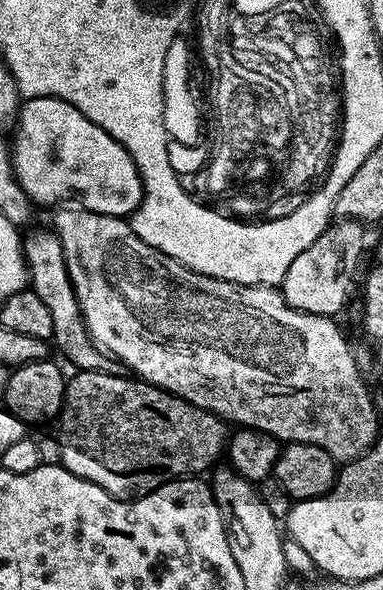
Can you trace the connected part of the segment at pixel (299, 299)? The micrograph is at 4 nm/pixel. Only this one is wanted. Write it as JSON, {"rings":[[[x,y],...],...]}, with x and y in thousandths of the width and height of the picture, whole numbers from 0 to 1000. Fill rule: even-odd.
{"rings":[[[885,371],[856,381],[854,390],[838,398],[828,398],[828,405],[817,405],[817,412],[807,412],[807,419],[796,419],[796,425],[786,425],[786,432],[775,432],[765,446],[755,446],[755,459],[744,459],[744,473],[734,485],[744,514],[807,534],[841,537],[885,534],[916,503],[916,481],[927,476],[927,461],[935,459],[937,441],[948,436],[948,388],[953,381],[945,375]]]}

